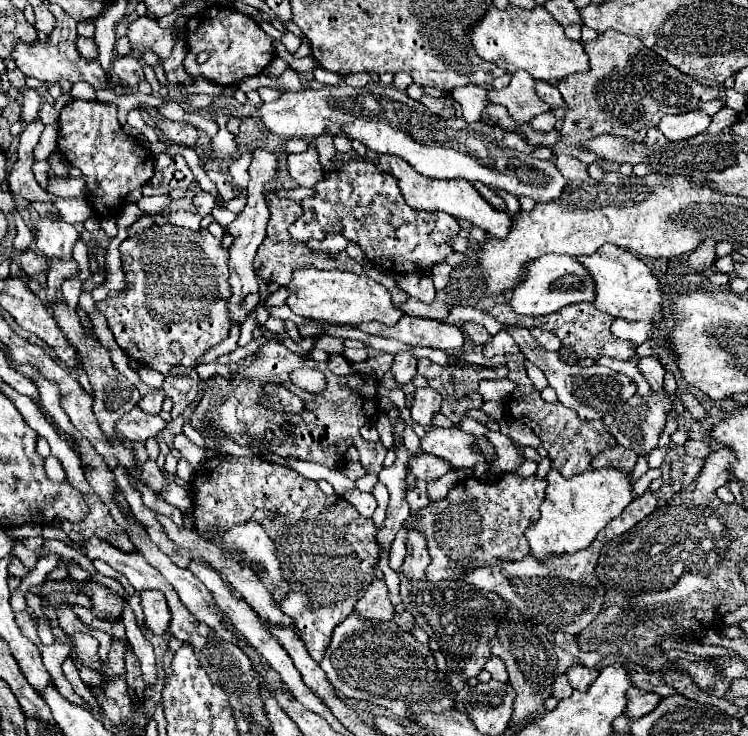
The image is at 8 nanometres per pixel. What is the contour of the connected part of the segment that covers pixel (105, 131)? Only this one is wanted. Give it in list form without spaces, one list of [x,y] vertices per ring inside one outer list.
[[[71,101],[59,115],[57,145],[63,157],[83,171],[83,179],[87,183],[87,201],[101,217],[119,215],[127,193],[145,185],[153,177],[153,155],[121,129],[115,103]]]

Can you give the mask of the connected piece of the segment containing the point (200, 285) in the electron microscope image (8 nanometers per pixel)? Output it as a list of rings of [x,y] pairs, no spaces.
[[[155,223],[147,227],[141,235],[125,239],[119,251],[123,265],[133,263],[133,283],[127,283],[117,297],[107,297],[95,303],[97,311],[107,319],[107,327],[111,329],[117,345],[127,357],[163,375],[167,375],[173,365],[195,367],[213,345],[221,343],[229,335],[229,251],[221,247],[221,239],[215,239],[209,229],[201,227],[199,231],[191,231],[173,223]]]

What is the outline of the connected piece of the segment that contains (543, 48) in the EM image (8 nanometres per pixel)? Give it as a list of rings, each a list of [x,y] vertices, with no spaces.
[[[491,5],[483,19],[467,29],[467,37],[481,59],[499,61],[499,67],[503,67],[507,73],[523,69],[533,79],[551,81],[555,85],[559,79],[575,71],[589,69],[589,59],[583,51],[583,43],[567,39],[563,27],[545,11],[545,7],[521,9],[509,5],[501,11]]]

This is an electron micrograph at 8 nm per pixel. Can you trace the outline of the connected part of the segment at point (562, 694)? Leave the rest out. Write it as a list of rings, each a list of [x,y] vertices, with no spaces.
[[[561,673],[561,675],[557,675],[557,679],[555,679],[555,685],[553,685],[553,695],[557,697],[557,699],[565,699],[565,697],[569,697],[571,695],[571,685],[569,685],[569,681],[567,681],[567,673]]]

